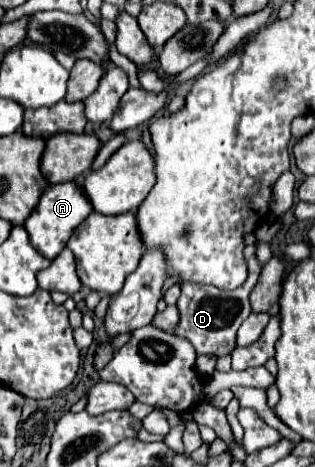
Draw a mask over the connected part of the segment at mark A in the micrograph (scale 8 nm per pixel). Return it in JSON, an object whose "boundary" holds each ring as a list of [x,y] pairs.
{"boundary":[[[76,182],[50,184],[50,186],[44,190],[38,206],[32,210],[32,214],[30,214],[30,216],[26,218],[26,222],[24,222],[24,228],[26,228],[28,236],[30,236],[30,244],[32,244],[42,256],[46,256],[46,258],[50,258],[50,260],[56,258],[56,256],[64,250],[64,246],[66,246],[70,234],[74,232],[74,228],[76,228],[90,212],[92,212],[92,206],[90,206],[90,202],[88,202],[88,198],[86,198],[86,194],[84,194],[84,190],[82,190],[80,184],[76,184]]]}

